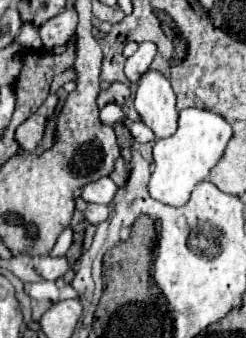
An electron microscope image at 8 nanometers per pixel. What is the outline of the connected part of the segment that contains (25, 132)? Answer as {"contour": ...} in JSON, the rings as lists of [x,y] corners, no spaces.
{"contour":[[[50,93],[48,99],[40,105],[40,109],[16,129],[16,143],[20,149],[18,153],[34,153],[34,149],[38,147],[38,143],[42,139],[46,121],[52,115],[56,103],[58,103],[58,97],[54,93]]]}

